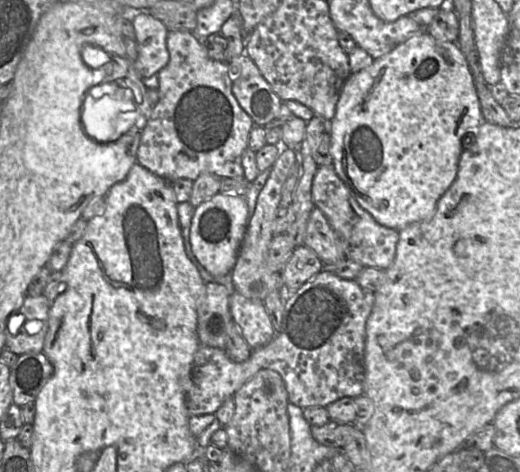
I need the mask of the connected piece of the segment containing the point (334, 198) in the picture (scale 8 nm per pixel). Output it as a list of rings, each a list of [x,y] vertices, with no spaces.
[[[333,165],[318,166],[312,182],[312,200],[343,242],[346,258],[364,267],[382,270],[387,270],[393,264],[400,239],[399,232],[379,224],[359,205],[350,189],[336,174]]]

